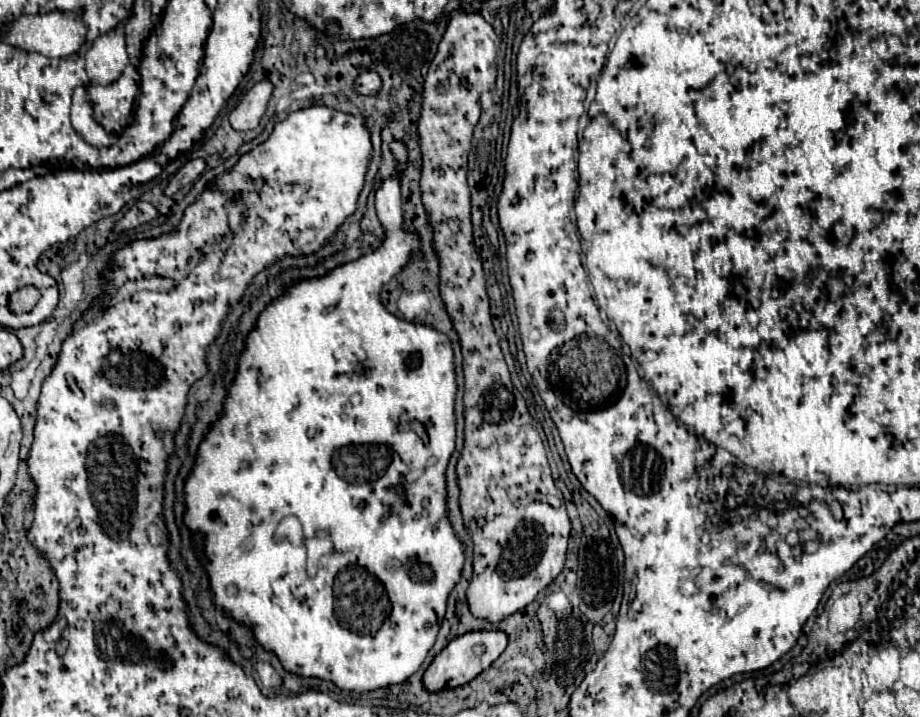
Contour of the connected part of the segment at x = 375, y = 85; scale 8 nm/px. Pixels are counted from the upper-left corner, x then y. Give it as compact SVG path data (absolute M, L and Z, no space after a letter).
M374 71L360 73L356 77L356 83L354 83L354 87L356 87L356 91L360 95L376 95L380 91L380 85L382 85L382 79Z

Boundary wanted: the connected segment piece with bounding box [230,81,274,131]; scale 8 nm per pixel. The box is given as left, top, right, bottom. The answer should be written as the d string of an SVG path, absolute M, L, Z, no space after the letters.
M260 81L256 83L238 103L238 107L230 113L230 125L236 131L248 131L254 129L260 123L260 117L266 111L268 99L272 95L274 85L268 81Z

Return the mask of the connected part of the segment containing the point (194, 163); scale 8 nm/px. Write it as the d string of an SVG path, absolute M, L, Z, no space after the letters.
M190 159L190 161L178 171L178 179L182 179L184 185L186 185L186 183L192 183L192 181L196 181L196 179L202 175L204 167L206 167L204 159Z

